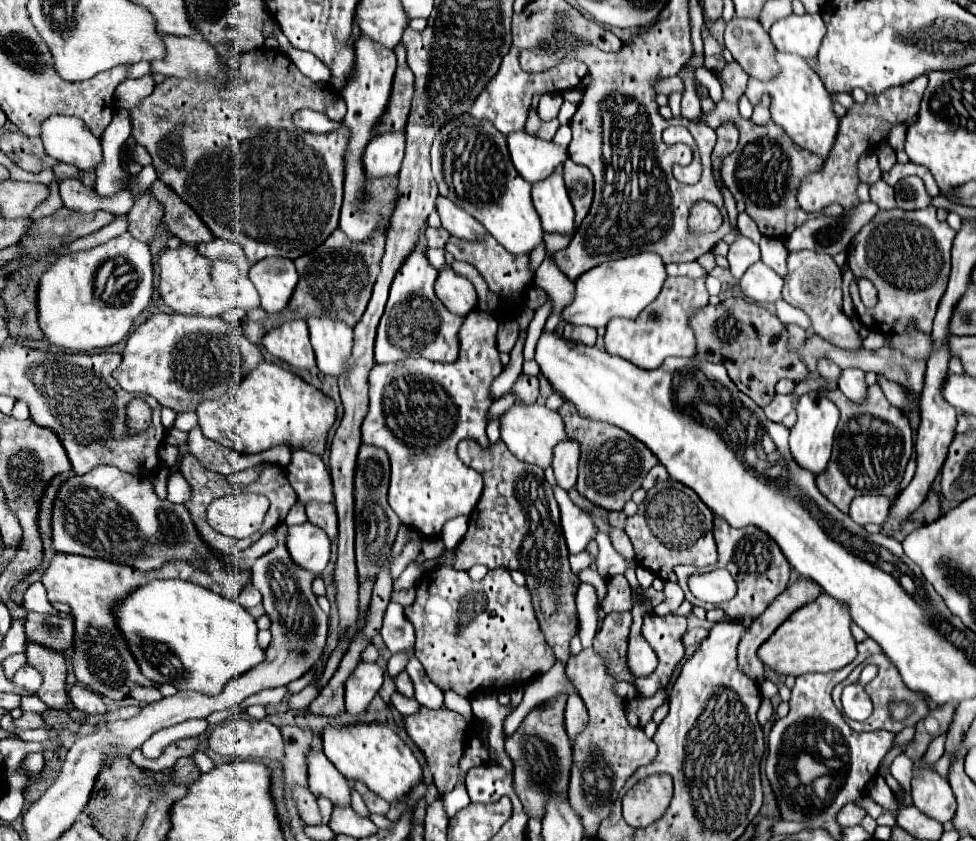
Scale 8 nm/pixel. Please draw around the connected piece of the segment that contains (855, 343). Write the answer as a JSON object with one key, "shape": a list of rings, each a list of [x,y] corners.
{"shape":[[[801,250],[797,254],[789,254],[787,266],[789,266],[789,272],[785,276],[783,300],[795,308],[801,308],[811,318],[813,330],[821,338],[831,342],[833,346],[847,348],[847,350],[859,350],[861,338],[841,308],[841,270],[833,262],[833,258],[827,254]]]}

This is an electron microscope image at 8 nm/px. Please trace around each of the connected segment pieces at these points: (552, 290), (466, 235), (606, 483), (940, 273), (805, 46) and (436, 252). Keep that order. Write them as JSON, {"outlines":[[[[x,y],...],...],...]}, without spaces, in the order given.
{"outlines":[[[[549,256],[537,268],[533,284],[545,288],[545,292],[549,294],[549,300],[553,304],[553,314],[547,318],[545,330],[555,330],[557,324],[561,322],[561,310],[565,306],[569,306],[569,302],[573,302],[575,284],[553,264],[553,260]]],[[[439,196],[437,212],[441,216],[443,228],[455,238],[461,238],[467,242],[479,242],[487,234],[487,230],[473,216],[465,214],[465,210],[461,210],[459,206],[453,206],[453,202],[449,198]]],[[[565,402],[559,408],[559,414],[565,422],[567,436],[577,440],[581,446],[579,480],[575,486],[577,492],[605,510],[621,512],[623,506],[631,500],[631,494],[637,488],[641,488],[641,482],[647,476],[647,472],[655,464],[659,464],[659,460],[651,454],[651,450],[643,442],[639,442],[625,430],[603,422],[585,422],[585,418],[581,418],[575,406],[571,406],[569,402]]],[[[935,208],[923,210],[889,210],[877,212],[877,216],[865,224],[849,246],[849,268],[853,276],[867,278],[879,292],[879,302],[873,310],[865,308],[857,284],[849,286],[851,300],[859,314],[859,320],[873,332],[881,334],[905,334],[913,324],[917,330],[929,334],[937,312],[937,304],[947,290],[951,270],[951,246],[955,230],[947,222],[939,222]]],[[[791,14],[777,20],[769,30],[779,52],[791,52],[805,60],[817,58],[821,40],[825,36],[825,22],[821,14]]],[[[429,248],[427,250],[427,258],[431,260],[431,264],[441,270],[445,266],[445,250],[439,250],[439,248]]]]}

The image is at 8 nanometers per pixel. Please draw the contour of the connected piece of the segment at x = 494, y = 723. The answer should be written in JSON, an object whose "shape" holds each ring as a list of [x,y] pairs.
{"shape":[[[481,690],[471,698],[471,708],[473,708],[473,714],[475,714],[477,720],[487,722],[487,726],[489,726],[489,746],[497,752],[501,766],[507,768],[507,770],[513,770],[509,756],[505,756],[505,752],[503,752],[503,742],[505,742],[503,722],[513,712],[511,704],[501,706],[497,694],[493,693],[493,690]]]}

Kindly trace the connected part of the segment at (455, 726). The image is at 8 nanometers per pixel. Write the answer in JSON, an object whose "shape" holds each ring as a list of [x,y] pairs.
{"shape":[[[421,706],[417,714],[413,716],[403,716],[403,724],[407,730],[407,736],[413,740],[413,744],[423,752],[427,766],[433,774],[433,782],[437,786],[437,790],[441,794],[447,794],[455,788],[455,784],[459,782],[459,760],[465,754],[467,742],[469,742],[469,726],[471,722],[467,722],[461,714],[449,710],[447,706],[439,708],[439,710],[431,710]]]}

